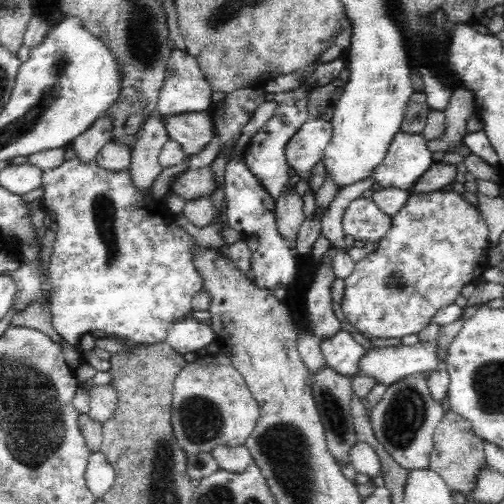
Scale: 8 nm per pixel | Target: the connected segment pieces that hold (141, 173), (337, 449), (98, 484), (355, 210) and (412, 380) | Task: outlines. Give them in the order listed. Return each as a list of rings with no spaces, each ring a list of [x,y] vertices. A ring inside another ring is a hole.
[[[150,116],[136,134],[136,145],[131,152],[129,169],[133,182],[144,190],[150,188],[158,175],[163,171],[159,166],[162,148],[170,140],[166,125],[161,116]]]
[[[324,366],[314,376],[311,384],[312,393],[325,430],[327,448],[334,455],[339,465],[349,464],[349,450],[358,442],[351,419],[352,376],[340,375]]]
[[[102,451],[91,453],[87,460],[85,483],[97,500],[103,500],[114,480],[115,470]]]
[[[356,198],[348,204],[343,215],[343,231],[355,240],[379,242],[388,232],[391,216],[382,212],[372,199]]]
[[[410,374],[391,384],[382,400],[369,408],[375,438],[402,468],[420,470],[429,467],[434,431],[444,416],[444,408],[428,389],[428,375]]]

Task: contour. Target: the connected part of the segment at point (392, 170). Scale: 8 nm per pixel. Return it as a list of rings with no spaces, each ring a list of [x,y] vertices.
[[[400,130],[390,145],[389,155],[370,178],[383,188],[412,191],[433,162],[429,141],[422,134]]]

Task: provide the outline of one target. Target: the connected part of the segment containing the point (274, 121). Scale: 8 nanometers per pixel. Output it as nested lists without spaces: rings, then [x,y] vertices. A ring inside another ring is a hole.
[[[307,97],[296,101],[295,103],[277,104],[273,116],[268,120],[265,126],[258,130],[257,134],[252,136],[244,150],[247,167],[250,173],[256,177],[258,183],[268,191],[274,202],[278,202],[280,196],[283,196],[284,190],[289,182],[289,165],[284,157],[284,150],[288,140],[300,130],[302,124],[309,119]]]

